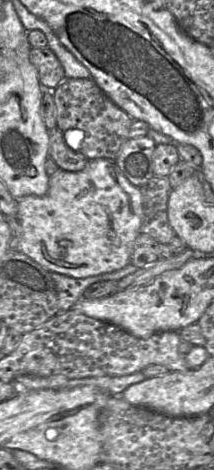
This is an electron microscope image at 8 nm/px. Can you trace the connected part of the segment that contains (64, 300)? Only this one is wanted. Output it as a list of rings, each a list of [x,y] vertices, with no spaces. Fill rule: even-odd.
[[[130,262],[119,270],[85,278],[74,278],[60,273],[50,272],[56,285],[58,312],[73,309],[74,304],[83,298],[83,293],[86,289],[92,284],[97,283],[97,281],[125,277],[136,270],[137,267]]]

